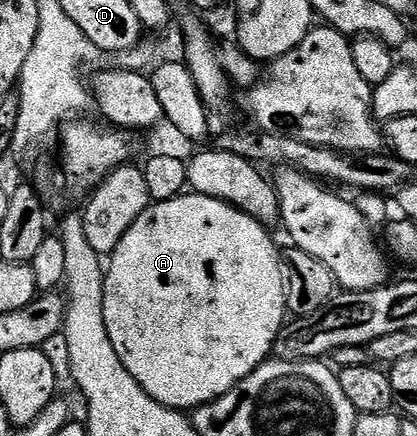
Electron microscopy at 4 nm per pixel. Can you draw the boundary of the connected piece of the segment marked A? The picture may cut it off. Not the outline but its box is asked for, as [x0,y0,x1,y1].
[104,193,288,409]

